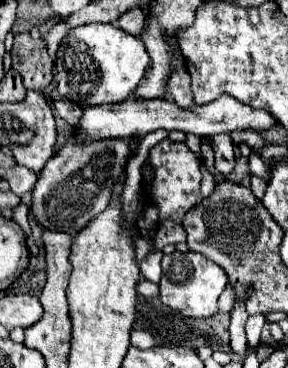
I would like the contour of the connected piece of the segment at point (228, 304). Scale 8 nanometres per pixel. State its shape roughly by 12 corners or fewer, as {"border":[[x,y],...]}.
{"border":[[232,286],[222,292],[218,300],[220,312],[230,312],[234,308]]}

